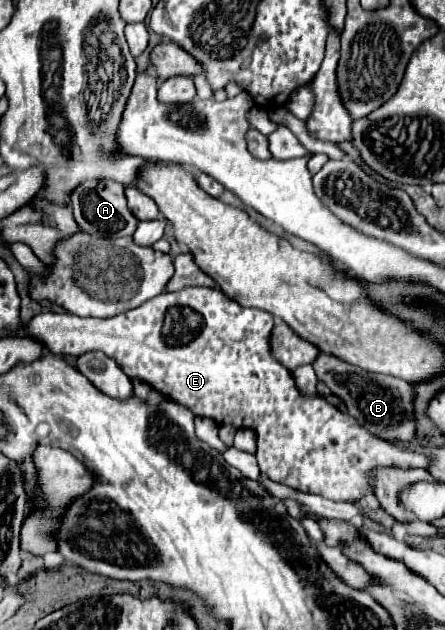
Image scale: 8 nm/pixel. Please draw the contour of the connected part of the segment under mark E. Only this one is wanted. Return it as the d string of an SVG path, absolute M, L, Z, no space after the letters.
M194 286L194 288L184 288L180 292L164 292L162 296L156 296L154 300L148 300L146 304L142 304L142 306L138 306L134 310L128 310L124 314L112 316L112 318L80 318L80 316L74 316L70 312L64 312L64 314L52 314L52 312L38 314L38 316L34 316L34 320L28 326L24 326L24 332L28 336L40 340L44 344L44 348L50 350L52 354L82 356L86 352L100 350L106 356L110 356L120 366L120 370L124 374L128 374L128 378L138 378L138 380L146 382L154 390L162 392L166 398L170 398L170 400L186 406L188 410L192 410L196 416L208 416L208 418L216 420L218 424L234 424L236 428L252 428L257 436L255 456L258 466L260 466L260 472L266 474L268 478L272 478L274 482L282 482L282 484L286 484L290 488L296 488L296 490L302 490L302 492L310 492L310 494L320 494L320 496L336 500L336 502L354 502L354 500L362 500L364 492L370 490L370 486L368 486L368 472L372 468L376 468L376 466L400 466L400 468L418 466L418 468L426 468L426 458L424 456L418 456L414 452L402 452L394 444L390 444L386 440L380 440L378 436L374 436L366 428L362 428L352 416L348 416L348 414L340 412L338 408L334 408L332 404L328 404L322 396L304 396L302 392L298 392L296 386L294 386L292 374L270 356L268 338L270 338L272 326L274 326L274 318L268 312L262 312L258 308L244 308L238 302L234 302L232 298L228 298L218 288L196 288Z

